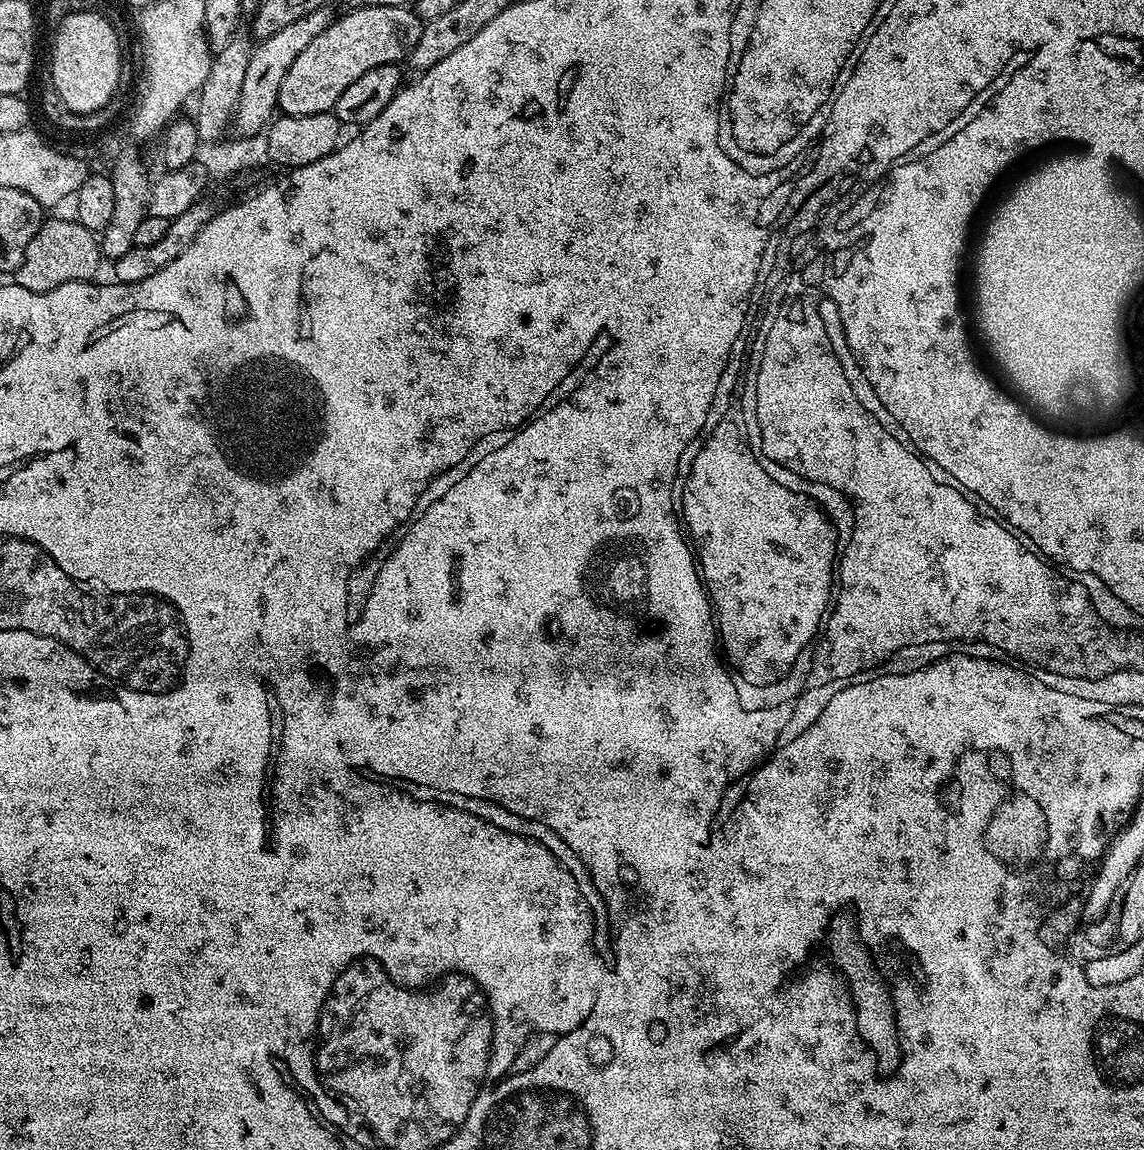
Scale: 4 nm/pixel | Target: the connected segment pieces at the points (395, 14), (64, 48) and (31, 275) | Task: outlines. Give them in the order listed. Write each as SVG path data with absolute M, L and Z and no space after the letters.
M366 6L353 7L353 12L345 16L337 15L332 25L286 70L286 78L282 78L282 86L278 90L276 103L279 111L286 116L302 114L322 114L335 109L339 96L352 85L362 74L374 70L374 66L400 64L411 57L414 46L418 46L418 38L422 34L424 24L411 7L398 6Z
M83 10L72 12L63 17L60 25L54 29L56 37L52 40L52 80L51 87L56 88L62 101L74 112L90 113L98 111L114 100L116 87L120 84L120 51L122 45L115 28L103 11Z
M48 218L38 234L34 234L30 246L26 246L26 258L22 258L22 266L14 274L14 280L26 290L49 292L66 282L91 281L100 264L102 265L102 253L97 233L86 230L86 226L74 218Z

